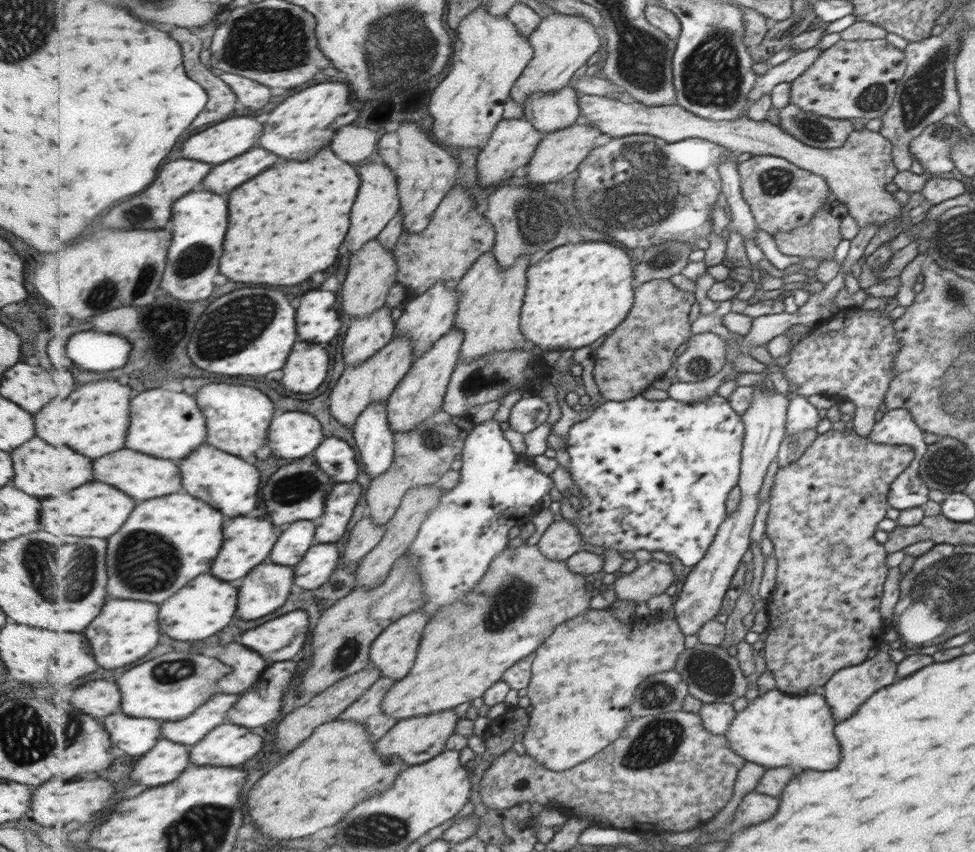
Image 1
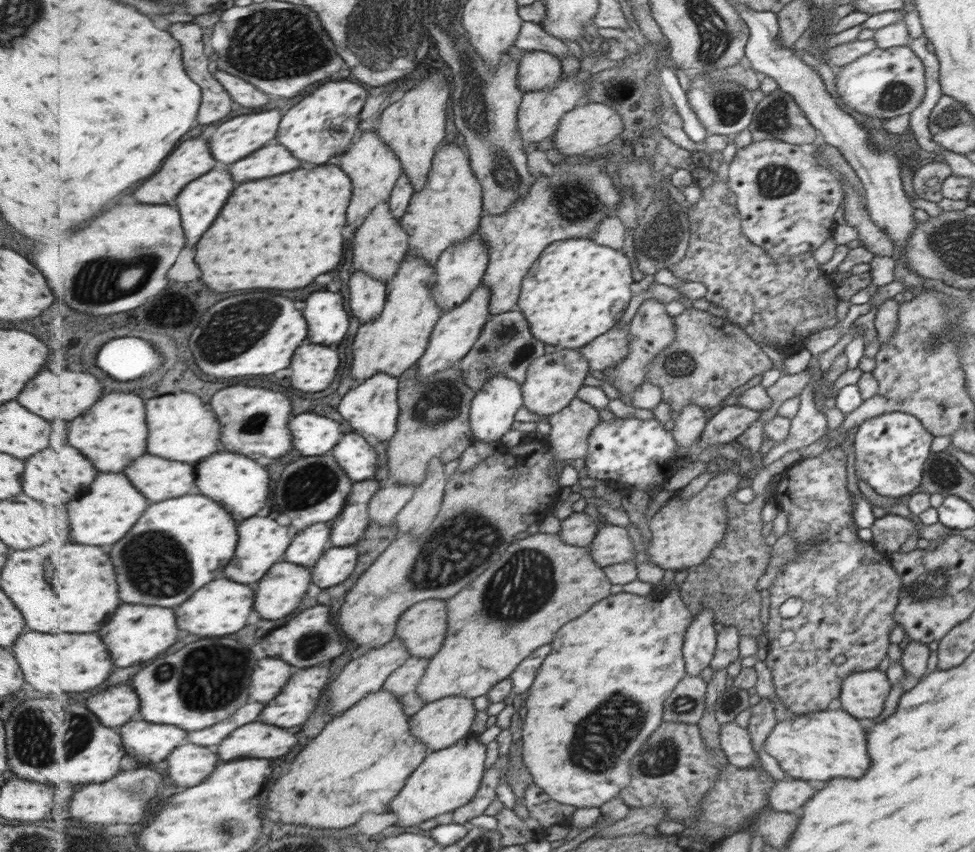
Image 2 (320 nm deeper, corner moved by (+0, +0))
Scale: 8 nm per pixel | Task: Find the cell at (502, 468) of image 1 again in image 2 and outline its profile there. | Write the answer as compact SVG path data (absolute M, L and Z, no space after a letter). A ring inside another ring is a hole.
M495 377L487 381L482 389L476 392L470 410L470 423L475 440L485 442L499 441L509 431L516 420L518 410L526 404L523 387L520 382L509 377Z

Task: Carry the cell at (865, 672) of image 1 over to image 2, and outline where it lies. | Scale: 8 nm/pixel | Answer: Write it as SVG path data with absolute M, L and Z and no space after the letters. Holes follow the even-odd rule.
M882 671L852 672L842 681L843 698L839 698L840 709L858 721L875 718L881 714L889 688L891 684Z

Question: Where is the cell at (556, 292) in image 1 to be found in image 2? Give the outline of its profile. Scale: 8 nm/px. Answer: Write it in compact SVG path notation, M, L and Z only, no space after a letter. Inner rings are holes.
M571 238L549 246L543 258L535 262L535 270L525 278L519 308L527 316L537 340L541 338L556 348L582 349L625 316L633 298L633 282L631 260L625 254L599 246L593 240Z

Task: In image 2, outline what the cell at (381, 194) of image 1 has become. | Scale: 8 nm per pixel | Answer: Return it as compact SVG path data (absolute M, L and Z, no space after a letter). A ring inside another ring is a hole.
M375 130L375 132L365 132L363 138L357 144L353 144L353 148L349 148L347 154L343 154L341 164L343 170L347 170L347 174L351 174L351 180L355 182L355 194L347 218L349 222L361 226L366 221L365 218L369 218L379 204L389 202L397 180L404 173L402 160Z

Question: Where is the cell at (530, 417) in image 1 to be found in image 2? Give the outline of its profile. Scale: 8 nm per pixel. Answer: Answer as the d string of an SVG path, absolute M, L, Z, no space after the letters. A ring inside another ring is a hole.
M560 348L553 354L545 354L541 358L537 358L528 368L528 375L525 382L522 384L524 399L526 400L525 406L536 415L552 415L561 412L571 404L572 400L578 397L578 392L584 387L585 378L592 373L590 370L590 363L587 358L581 354L581 349Z

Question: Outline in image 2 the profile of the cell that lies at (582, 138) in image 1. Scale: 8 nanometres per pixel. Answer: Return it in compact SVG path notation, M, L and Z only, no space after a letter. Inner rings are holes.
M582 103L562 118L553 136L553 144L554 148L563 155L577 156L587 150L613 142L623 130L625 130L623 118L614 106L608 106L605 103Z

